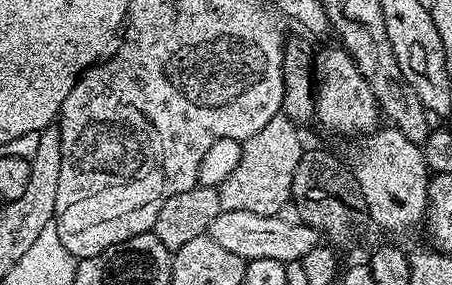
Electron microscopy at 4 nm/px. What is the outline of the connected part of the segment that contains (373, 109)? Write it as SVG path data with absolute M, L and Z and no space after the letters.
M345 49L320 50L313 58L312 69L316 74L316 121L328 132L369 135L379 128L378 99Z

